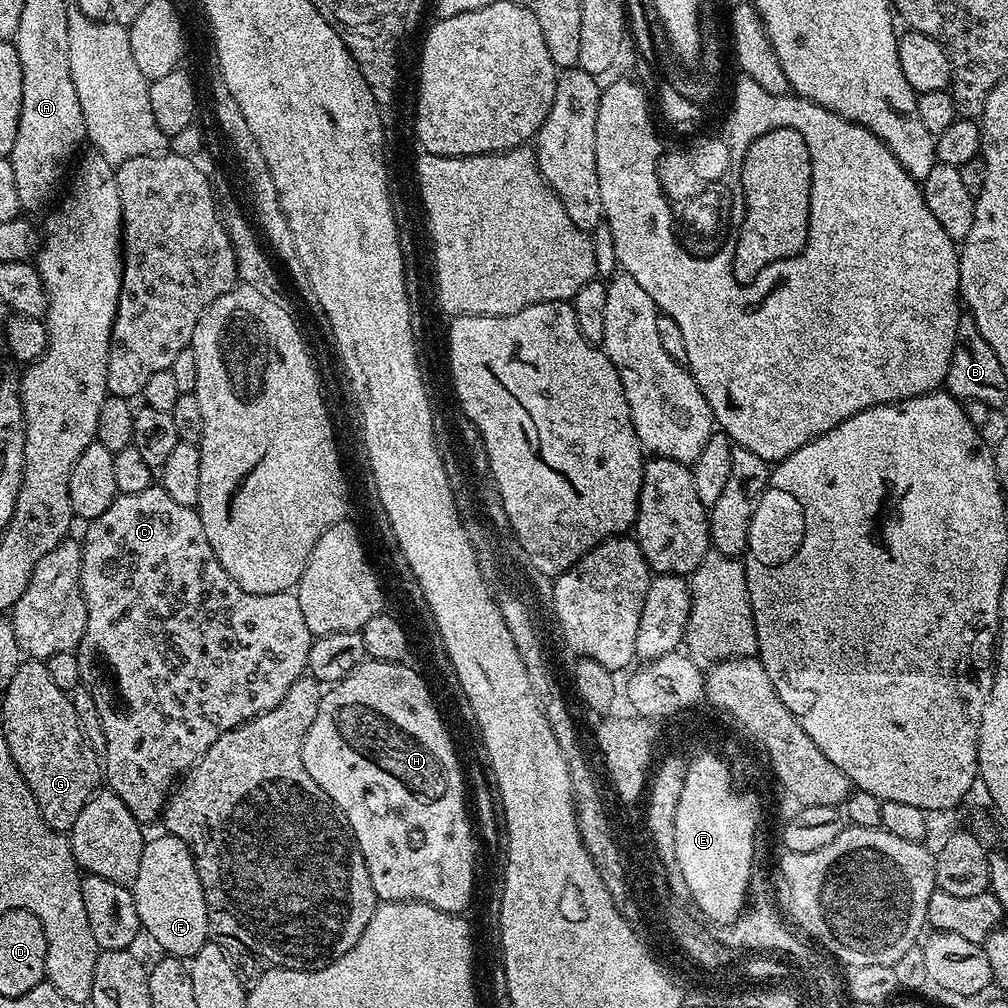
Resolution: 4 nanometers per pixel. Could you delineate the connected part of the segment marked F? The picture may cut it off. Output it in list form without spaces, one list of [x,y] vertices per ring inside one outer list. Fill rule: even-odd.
[[[167,834],[156,836],[153,840],[151,837],[142,850],[142,863],[138,866],[138,878],[130,887],[138,910],[140,927],[146,936],[149,936],[161,948],[161,953],[177,958],[191,958],[196,955],[198,950],[202,950],[204,944],[209,943],[208,914],[210,905],[204,896],[202,882],[198,878],[198,870],[192,852],[184,840]]]

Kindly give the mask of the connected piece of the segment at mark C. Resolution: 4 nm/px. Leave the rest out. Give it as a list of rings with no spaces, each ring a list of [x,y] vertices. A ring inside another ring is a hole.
[[[153,486],[147,488],[142,490],[142,494],[117,495],[116,501],[106,510],[102,510],[102,514],[98,514],[98,518],[90,521],[85,528],[88,529],[84,532],[84,540],[82,539],[80,589],[86,602],[86,630],[82,634],[82,642],[77,646],[75,653],[78,658],[81,685],[90,690],[90,694],[94,698],[94,706],[98,706],[98,714],[102,718],[102,730],[104,731],[102,772],[106,777],[107,787],[114,794],[118,794],[118,798],[122,798],[122,802],[126,802],[130,814],[134,814],[136,820],[141,822],[147,822],[147,820],[159,821],[174,785],[187,773],[189,768],[195,766],[204,757],[206,750],[210,750],[210,746],[214,746],[214,742],[218,742],[218,738],[222,738],[222,734],[226,734],[226,730],[234,730],[239,724],[245,724],[248,720],[253,720],[255,716],[261,716],[266,710],[274,710],[274,706],[278,706],[278,702],[282,702],[282,698],[286,698],[290,686],[294,686],[294,682],[298,682],[298,678],[308,672],[308,662],[312,659],[312,641],[314,637],[310,626],[306,626],[306,617],[302,614],[302,606],[298,602],[295,591],[279,592],[278,594],[250,594],[246,590],[242,590],[242,586],[238,586],[238,582],[234,582],[234,578],[230,578],[230,574],[226,574],[226,570],[222,570],[222,562],[218,562],[218,558],[210,546],[210,538],[206,538],[206,530],[202,530],[199,511],[196,508],[187,508],[178,502],[174,502],[174,498],[170,498],[170,494],[166,494],[166,490],[162,487]]]

